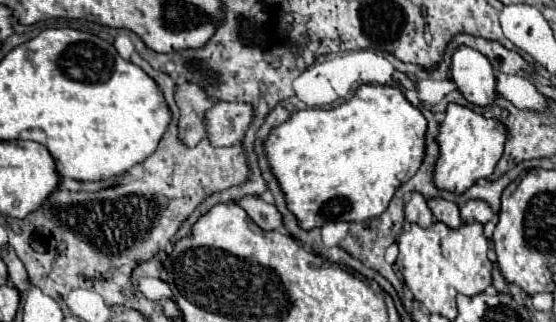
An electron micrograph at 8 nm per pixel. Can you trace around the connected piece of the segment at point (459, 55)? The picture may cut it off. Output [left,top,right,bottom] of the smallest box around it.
[453,46,497,106]

